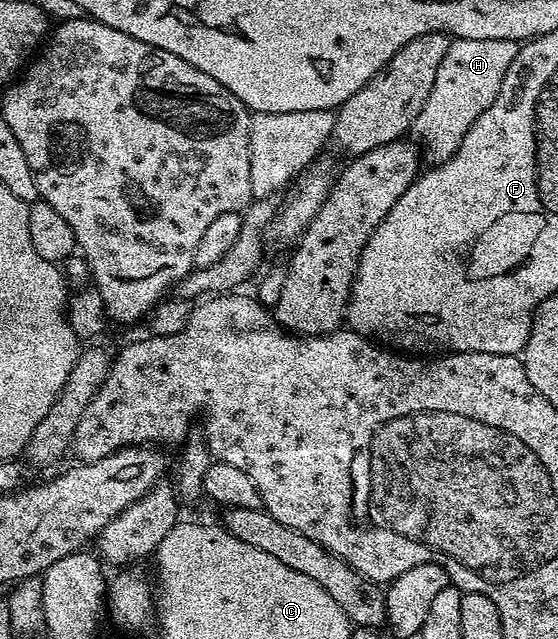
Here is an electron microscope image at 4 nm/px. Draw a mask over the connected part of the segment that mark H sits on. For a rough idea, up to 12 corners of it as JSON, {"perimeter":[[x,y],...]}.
{"perimeter":[[452,39],[414,124],[429,164],[458,153],[521,44]]}

